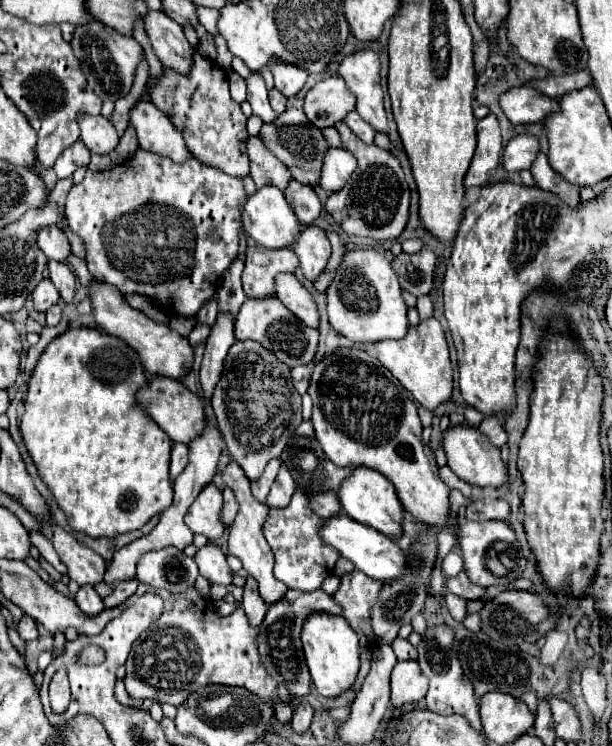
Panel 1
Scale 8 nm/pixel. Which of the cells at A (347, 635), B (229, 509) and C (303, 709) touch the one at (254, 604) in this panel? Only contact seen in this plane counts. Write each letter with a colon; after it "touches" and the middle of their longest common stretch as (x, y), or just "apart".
A: apart
B: apart
C: apart

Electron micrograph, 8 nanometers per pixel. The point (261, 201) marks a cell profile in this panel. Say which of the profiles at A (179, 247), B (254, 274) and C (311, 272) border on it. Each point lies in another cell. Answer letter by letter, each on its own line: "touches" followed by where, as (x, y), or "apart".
A: touches (241, 211)
B: touches (272, 248)
C: touches (296, 238)

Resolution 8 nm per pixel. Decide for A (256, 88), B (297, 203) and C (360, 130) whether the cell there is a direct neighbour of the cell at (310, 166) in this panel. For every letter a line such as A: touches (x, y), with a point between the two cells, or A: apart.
A: touches (272, 122)
B: touches (303, 183)
C: apart

